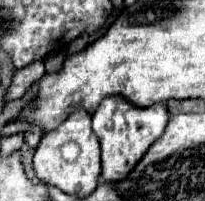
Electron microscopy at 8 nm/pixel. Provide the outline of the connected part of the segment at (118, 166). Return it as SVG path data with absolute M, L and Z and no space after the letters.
M107 97L101 101L97 111L93 113L93 131L101 143L101 175L107 183L121 181L127 177L147 153L147 149L163 135L167 127L169 113L163 103L157 103L147 109L137 109L135 105L127 103L123 97Z

